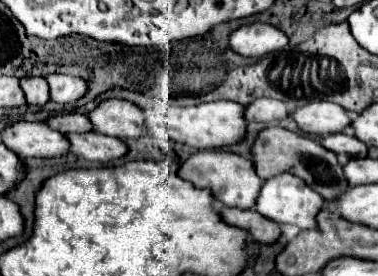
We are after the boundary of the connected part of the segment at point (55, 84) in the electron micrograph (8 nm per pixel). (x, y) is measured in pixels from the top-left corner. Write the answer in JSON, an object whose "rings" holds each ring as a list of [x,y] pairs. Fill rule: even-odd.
{"rings":[[[55,73],[55,75],[47,77],[47,83],[49,83],[49,89],[51,89],[51,99],[59,105],[77,103],[87,93],[87,83],[79,77]]]}

